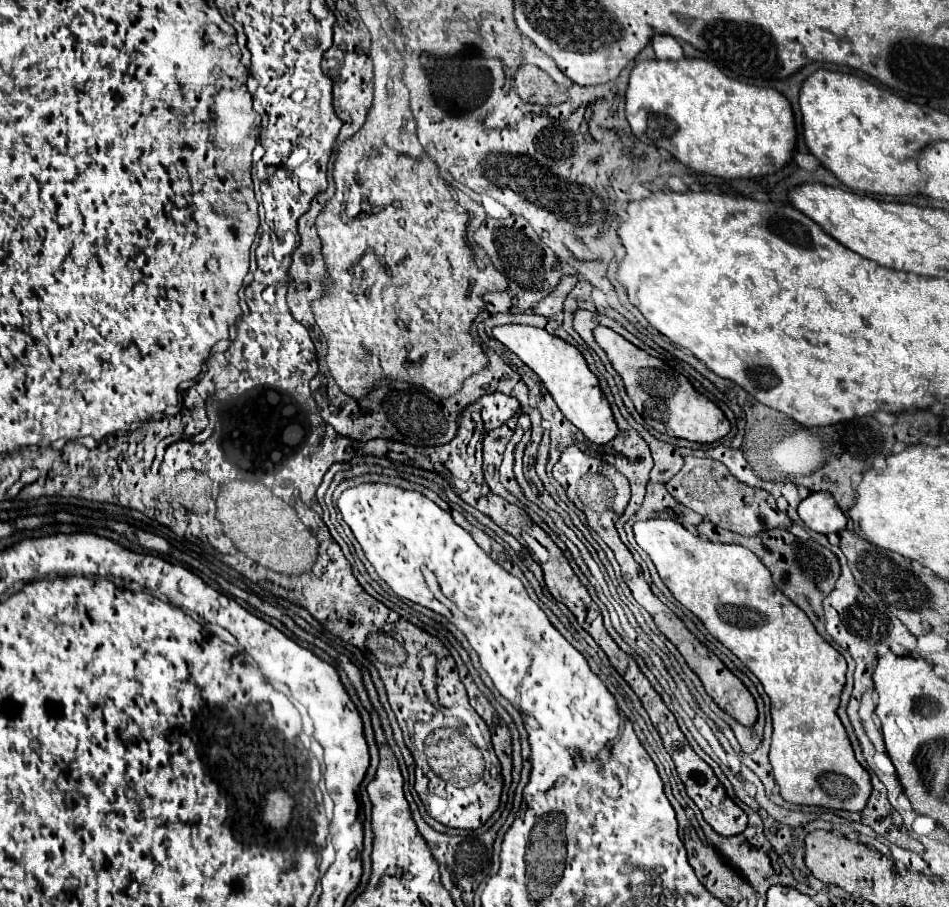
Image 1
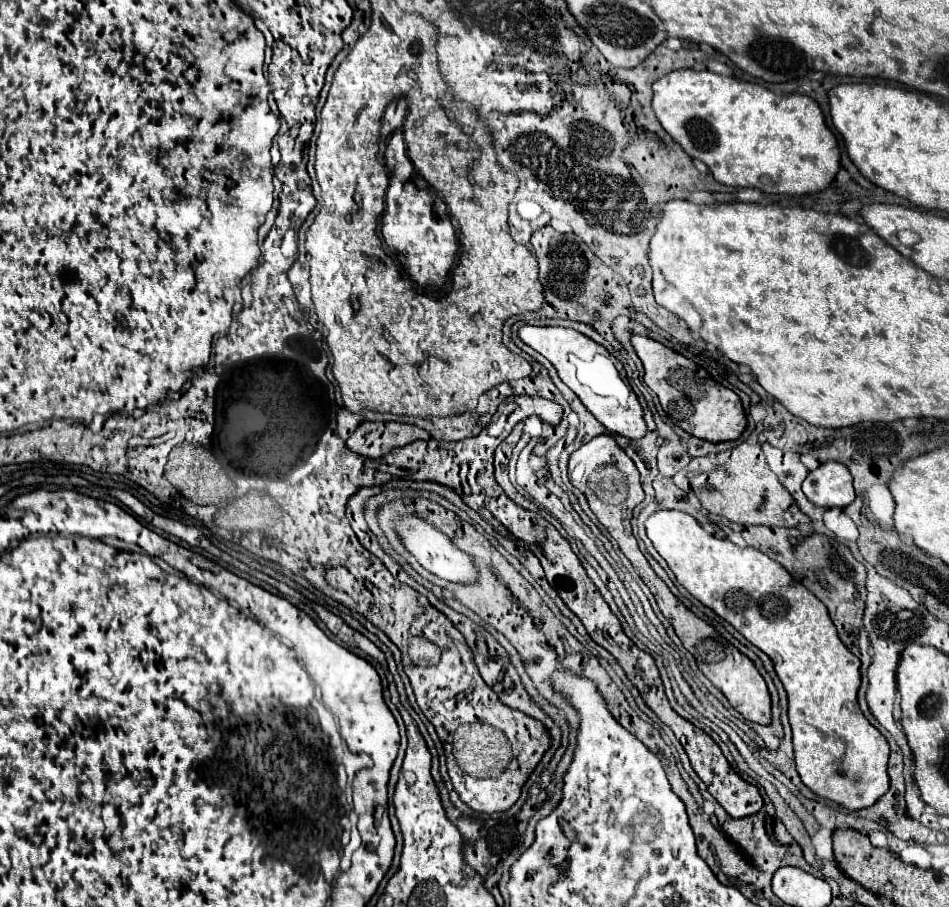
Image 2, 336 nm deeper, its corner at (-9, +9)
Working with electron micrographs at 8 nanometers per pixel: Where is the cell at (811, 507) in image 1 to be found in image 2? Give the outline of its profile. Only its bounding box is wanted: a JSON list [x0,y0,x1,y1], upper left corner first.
[802,461,854,509]

